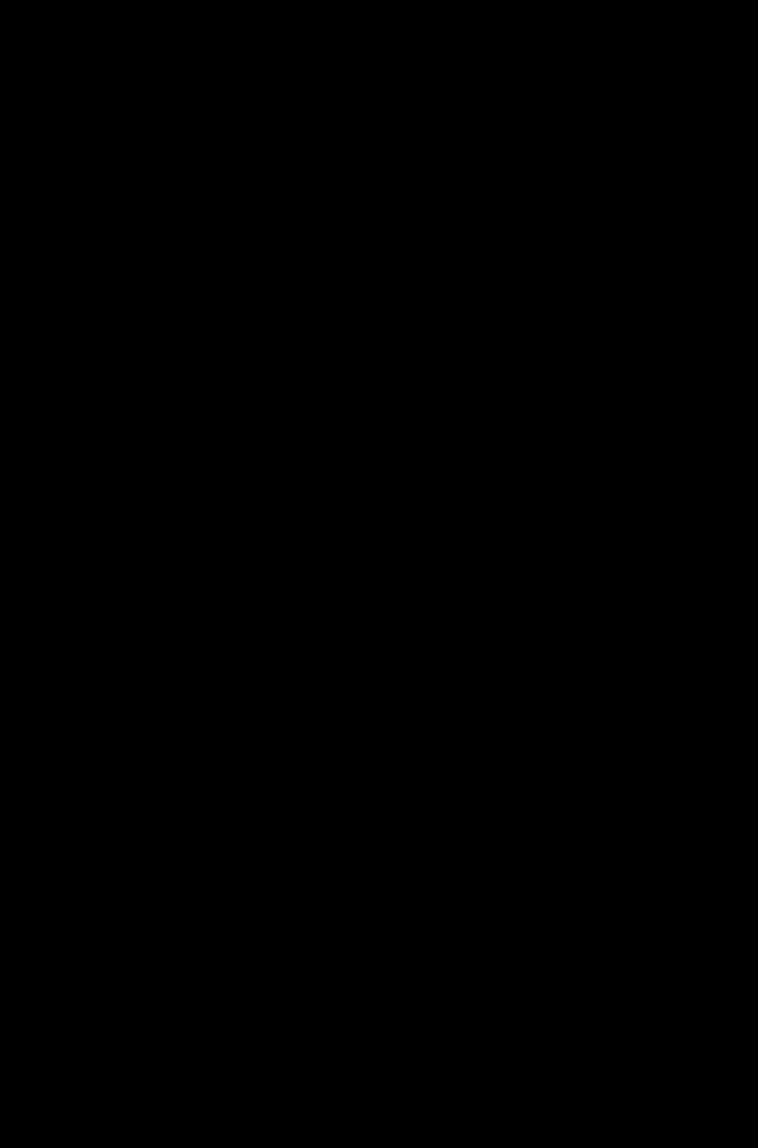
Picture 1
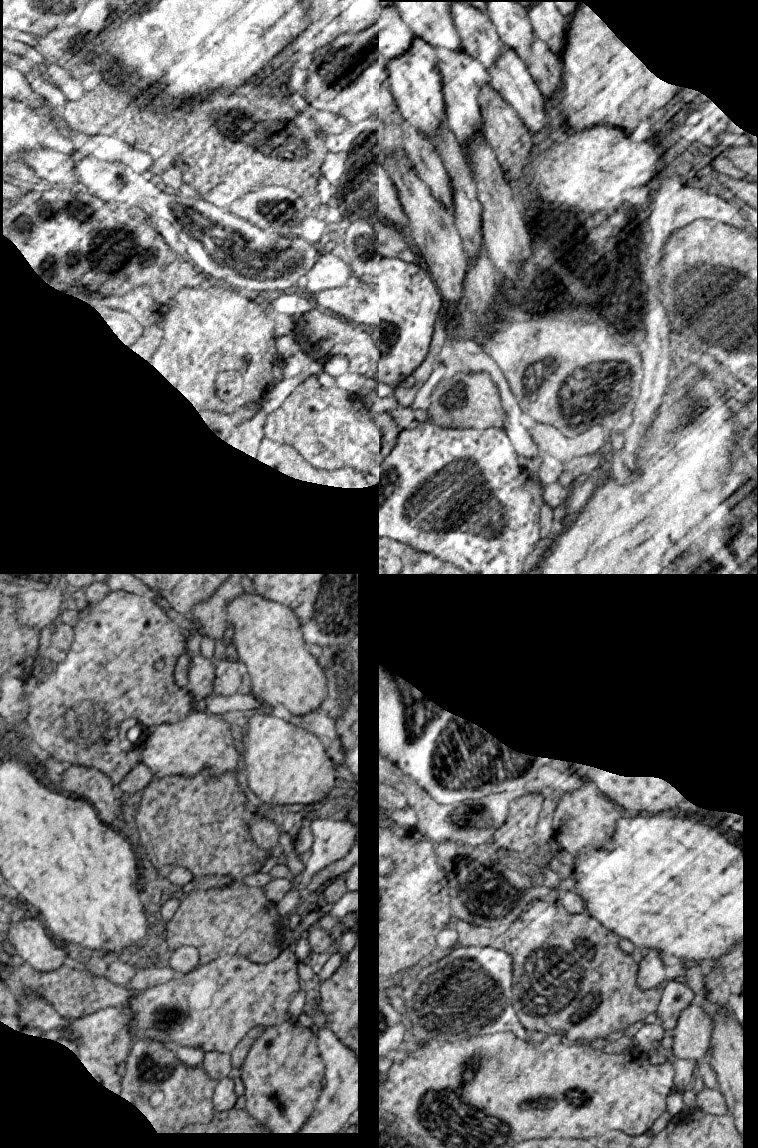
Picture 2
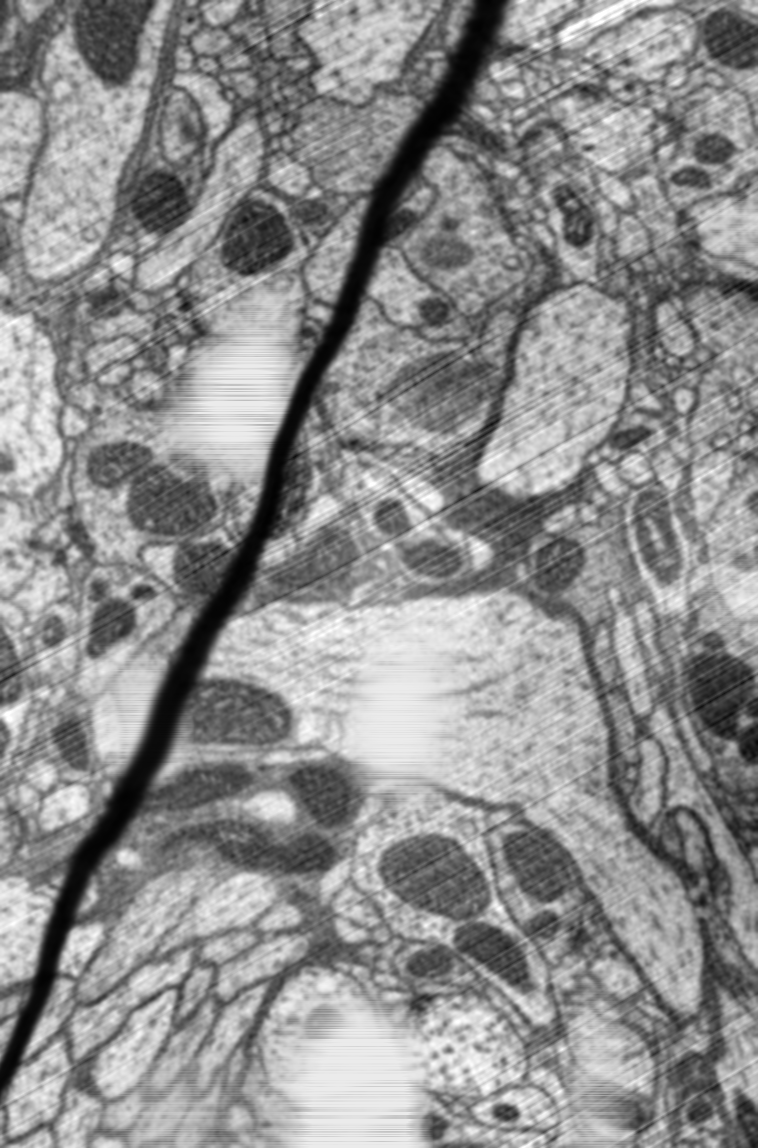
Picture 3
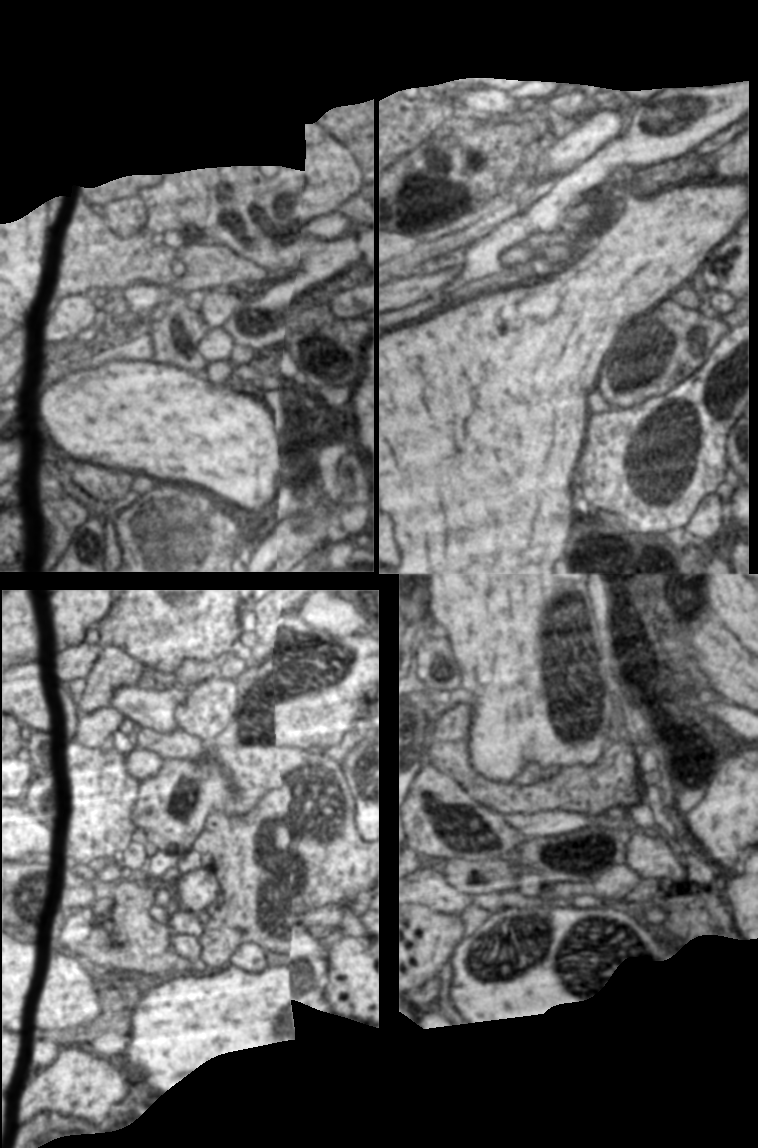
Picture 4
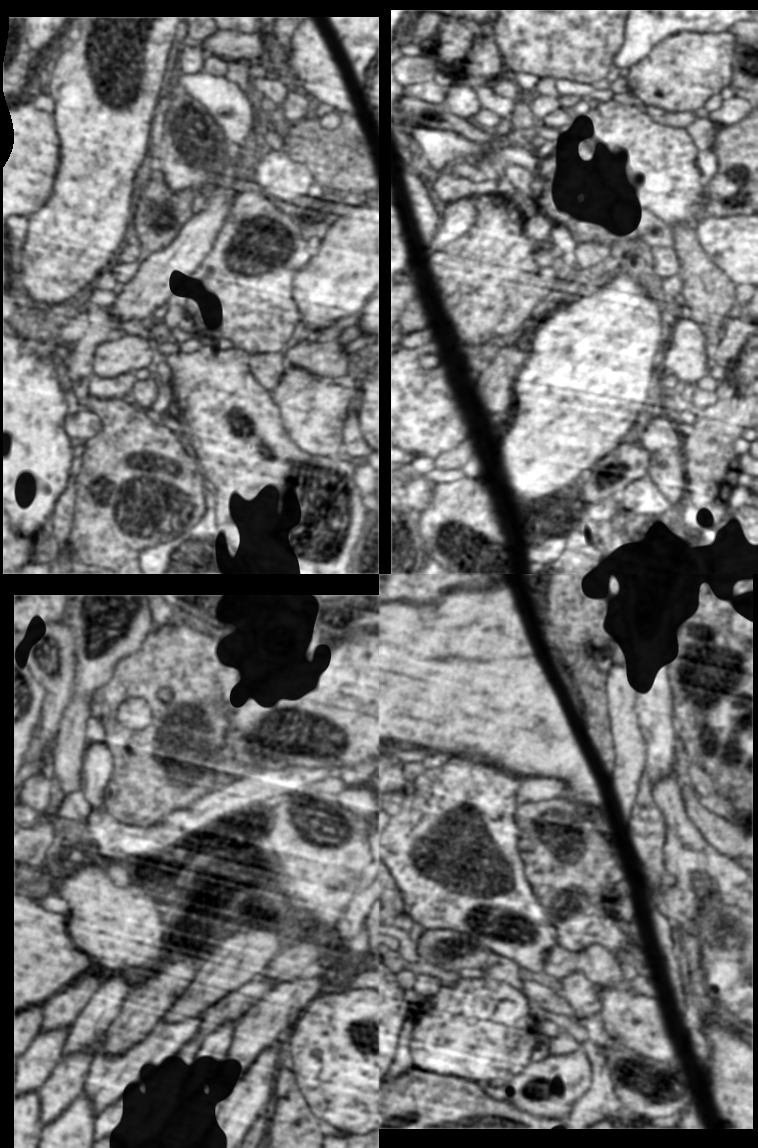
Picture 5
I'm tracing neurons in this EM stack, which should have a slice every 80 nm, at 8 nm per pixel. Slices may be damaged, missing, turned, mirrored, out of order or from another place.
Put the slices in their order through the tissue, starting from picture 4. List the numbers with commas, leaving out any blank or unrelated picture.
4, 3, 5, 2

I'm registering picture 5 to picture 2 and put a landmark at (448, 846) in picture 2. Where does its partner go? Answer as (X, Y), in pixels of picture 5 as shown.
(86, 667)

